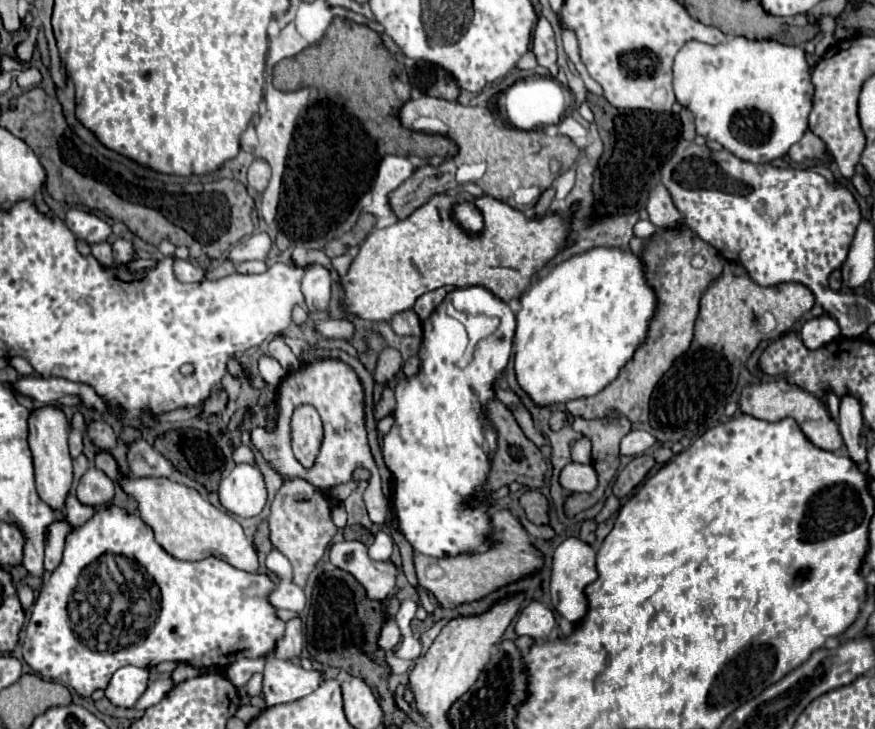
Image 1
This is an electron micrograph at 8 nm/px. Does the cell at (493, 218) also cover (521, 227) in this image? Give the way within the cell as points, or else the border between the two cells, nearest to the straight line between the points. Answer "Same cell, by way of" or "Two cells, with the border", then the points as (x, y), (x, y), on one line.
Same cell, by way of (508, 226)

